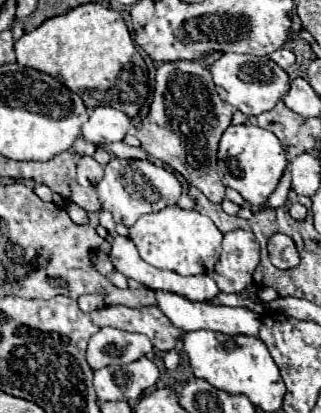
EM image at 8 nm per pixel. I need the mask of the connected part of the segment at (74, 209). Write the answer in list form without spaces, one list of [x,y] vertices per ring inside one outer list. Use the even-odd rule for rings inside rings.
[[[70,204],[70,206],[66,206],[66,212],[70,214],[70,218],[72,218],[76,224],[86,224],[86,222],[88,222],[88,214],[86,214],[86,210],[82,210],[78,204]]]

